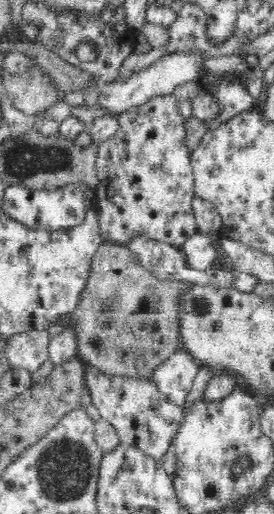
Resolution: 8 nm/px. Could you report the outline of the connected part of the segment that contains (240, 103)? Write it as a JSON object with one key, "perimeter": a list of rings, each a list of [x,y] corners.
{"perimeter":[[[233,80],[221,81],[217,87],[211,89],[216,95],[220,106],[219,117],[222,121],[229,121],[245,111],[254,109],[253,100],[243,85]]]}

